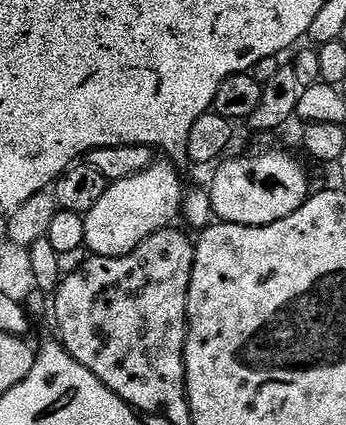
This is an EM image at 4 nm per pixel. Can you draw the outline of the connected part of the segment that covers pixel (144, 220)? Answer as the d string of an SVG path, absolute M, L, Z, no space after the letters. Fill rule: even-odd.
M156 161L145 172L110 183L100 202L85 215L85 246L92 255L116 258L137 249L153 232L166 230L183 209L185 185L170 161Z

